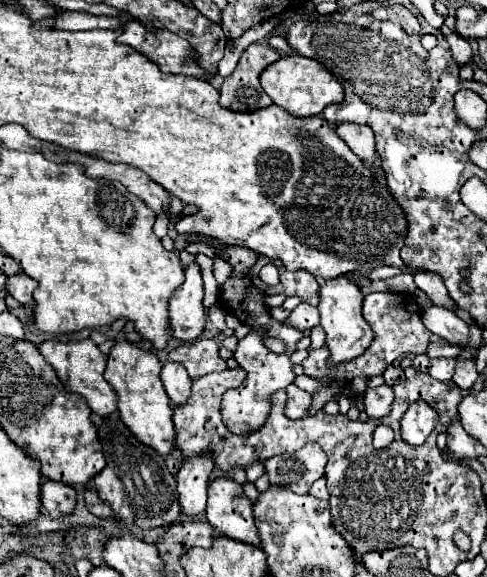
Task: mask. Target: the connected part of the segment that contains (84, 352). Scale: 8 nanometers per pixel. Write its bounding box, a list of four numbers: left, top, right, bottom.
[40,339,118,419]

